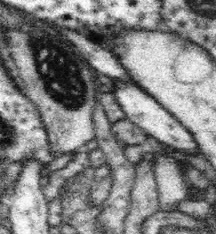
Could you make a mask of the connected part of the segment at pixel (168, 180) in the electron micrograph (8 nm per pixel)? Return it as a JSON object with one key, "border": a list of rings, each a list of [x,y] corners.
{"border":[[[156,156],[154,160],[154,176],[157,182],[159,209],[176,210],[176,205],[186,199],[189,185],[183,175],[181,164],[174,158]]]}

